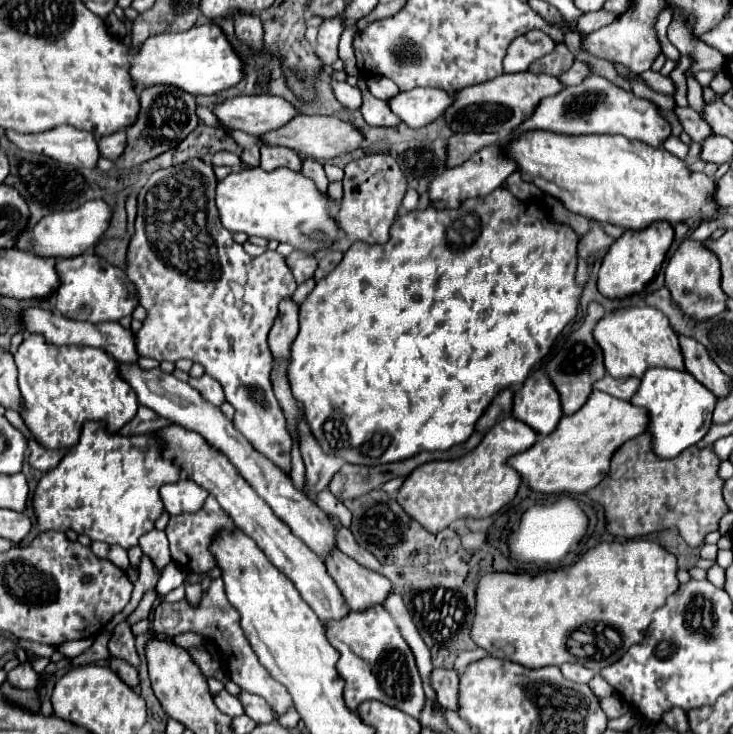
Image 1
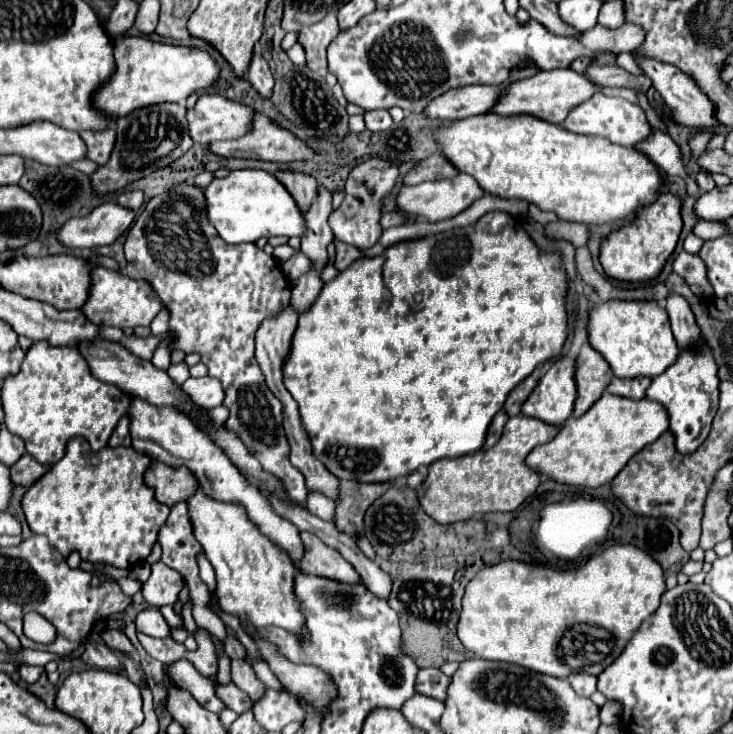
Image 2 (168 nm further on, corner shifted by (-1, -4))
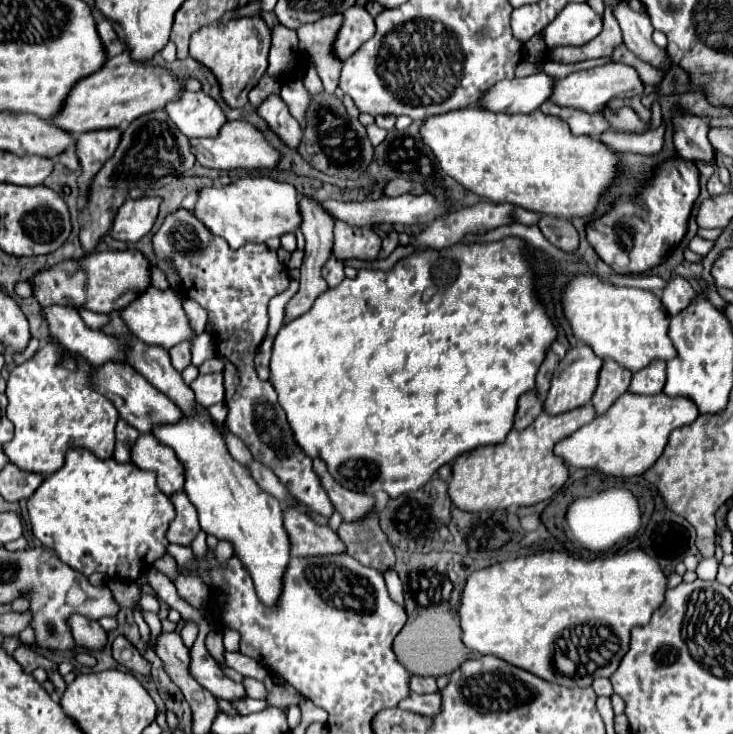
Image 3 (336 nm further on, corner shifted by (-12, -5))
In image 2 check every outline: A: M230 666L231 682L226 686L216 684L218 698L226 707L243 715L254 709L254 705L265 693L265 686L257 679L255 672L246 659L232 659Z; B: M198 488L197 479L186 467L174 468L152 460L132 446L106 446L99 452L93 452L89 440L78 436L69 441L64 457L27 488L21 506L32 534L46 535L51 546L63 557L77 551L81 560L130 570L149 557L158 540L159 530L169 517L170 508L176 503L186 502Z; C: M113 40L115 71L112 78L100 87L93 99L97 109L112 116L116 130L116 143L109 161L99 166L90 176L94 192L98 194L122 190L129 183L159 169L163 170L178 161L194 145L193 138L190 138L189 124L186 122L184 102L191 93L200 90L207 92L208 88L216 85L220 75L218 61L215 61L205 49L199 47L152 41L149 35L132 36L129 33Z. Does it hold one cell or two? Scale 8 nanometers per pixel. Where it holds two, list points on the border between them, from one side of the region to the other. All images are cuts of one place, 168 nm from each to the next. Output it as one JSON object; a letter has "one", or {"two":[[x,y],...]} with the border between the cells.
{"A":{"two":[[231,682],[244,691],[256,701]]},"B":{"two":[[152,460],[144,472],[144,481],[153,488],[153,494],[156,499],[170,507]]},"C":{"two":[[183,103],[165,101],[149,104],[133,109],[123,116],[119,116],[114,121]]}}

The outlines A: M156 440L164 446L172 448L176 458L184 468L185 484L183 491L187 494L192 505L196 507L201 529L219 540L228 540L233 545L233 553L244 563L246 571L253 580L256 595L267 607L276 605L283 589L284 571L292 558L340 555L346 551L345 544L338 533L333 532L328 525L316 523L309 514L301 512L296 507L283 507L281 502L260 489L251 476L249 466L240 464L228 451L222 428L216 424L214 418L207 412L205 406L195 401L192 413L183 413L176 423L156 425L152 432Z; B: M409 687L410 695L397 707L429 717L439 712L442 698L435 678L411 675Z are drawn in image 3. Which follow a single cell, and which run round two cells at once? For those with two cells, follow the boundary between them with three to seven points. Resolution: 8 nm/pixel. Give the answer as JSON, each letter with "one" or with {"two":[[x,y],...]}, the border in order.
{"A":{"two":[[283,507],[282,525],[289,540],[289,554],[292,557]]},"B":{"two":[[410,691],[420,693],[437,691]]}}

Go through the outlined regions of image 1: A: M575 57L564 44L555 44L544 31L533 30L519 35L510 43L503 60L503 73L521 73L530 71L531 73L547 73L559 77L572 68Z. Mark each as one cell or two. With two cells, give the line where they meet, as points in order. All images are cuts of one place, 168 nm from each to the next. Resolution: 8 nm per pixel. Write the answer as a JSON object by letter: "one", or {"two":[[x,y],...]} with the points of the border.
{"A":{"two":[[556,44],[547,55],[538,58],[529,69]]}}

